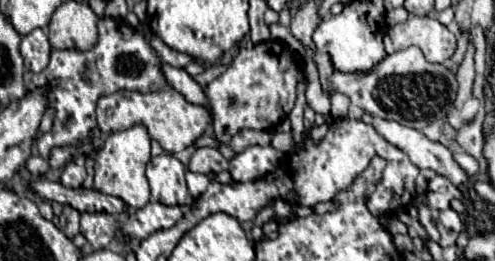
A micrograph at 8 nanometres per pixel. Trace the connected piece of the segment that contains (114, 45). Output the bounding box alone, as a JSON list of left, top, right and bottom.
[25,17,167,159]

